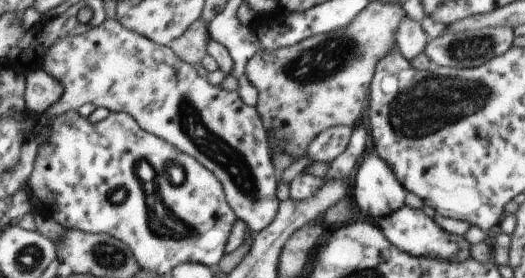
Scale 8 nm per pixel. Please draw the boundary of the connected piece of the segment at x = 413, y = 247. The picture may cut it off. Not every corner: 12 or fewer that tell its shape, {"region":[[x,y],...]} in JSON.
{"region":[[404,204],[378,221],[412,257],[466,261],[470,242]]}

